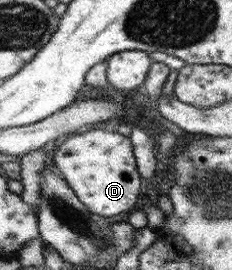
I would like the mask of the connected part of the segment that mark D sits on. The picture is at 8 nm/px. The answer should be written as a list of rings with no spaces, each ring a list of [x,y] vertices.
[[[95,127],[67,139],[53,154],[55,166],[91,213],[113,217],[135,207],[141,189],[141,174],[137,171],[129,137]]]

